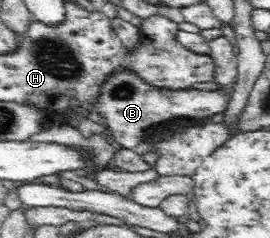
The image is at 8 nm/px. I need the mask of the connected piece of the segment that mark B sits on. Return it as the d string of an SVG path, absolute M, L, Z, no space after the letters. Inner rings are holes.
M118 69L101 85L93 110L103 116L103 124L107 126L114 140L128 150L136 150L140 141L146 137L148 128L158 123L178 118L218 118L226 106L230 104L234 87L220 87L218 90L204 91L186 89L174 90L156 88L146 84L141 77L128 69Z

